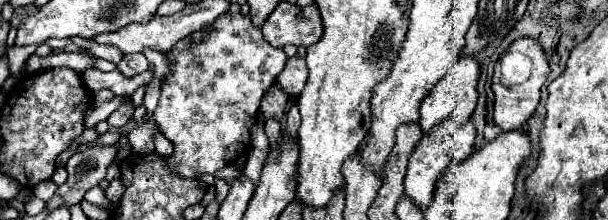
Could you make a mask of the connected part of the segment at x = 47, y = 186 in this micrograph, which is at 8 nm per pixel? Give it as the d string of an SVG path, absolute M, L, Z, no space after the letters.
M46 180L33 188L33 194L41 200L47 202L57 190L57 185L51 180Z

